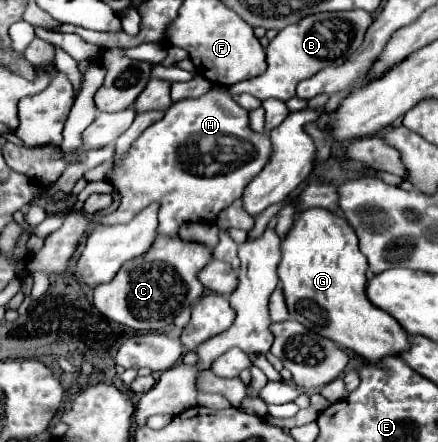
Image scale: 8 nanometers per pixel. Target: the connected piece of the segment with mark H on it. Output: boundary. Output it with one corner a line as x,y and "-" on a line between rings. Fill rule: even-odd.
212,86
206,94
198,98
174,102
166,110
166,116
160,122
152,124
148,130
144,130
120,164
109,170
106,179
118,189
121,202
113,213
108,217
107,215
102,217
100,222
124,224
152,202
162,204
158,214
160,234
168,236
176,234
182,222
216,222
218,212
228,208
236,198
240,198
248,182
258,174
260,168
264,168
264,164
268,162
268,154
270,154
268,136
262,136
250,128
248,112
232,100
228,90

